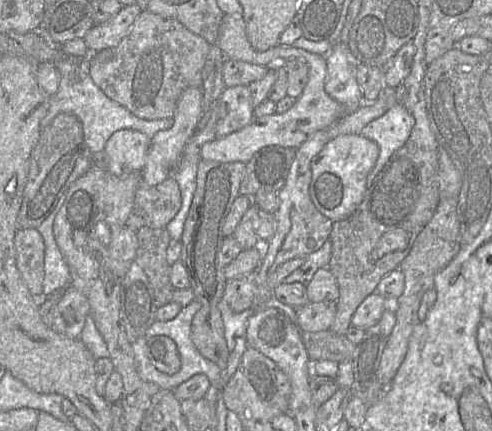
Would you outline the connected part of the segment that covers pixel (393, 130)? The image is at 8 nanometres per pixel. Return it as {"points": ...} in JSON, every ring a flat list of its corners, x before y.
{"points":[[398,103,362,129,360,135,373,140,379,146,379,156,371,173,377,174,392,154,406,143,414,124,412,114]]}

